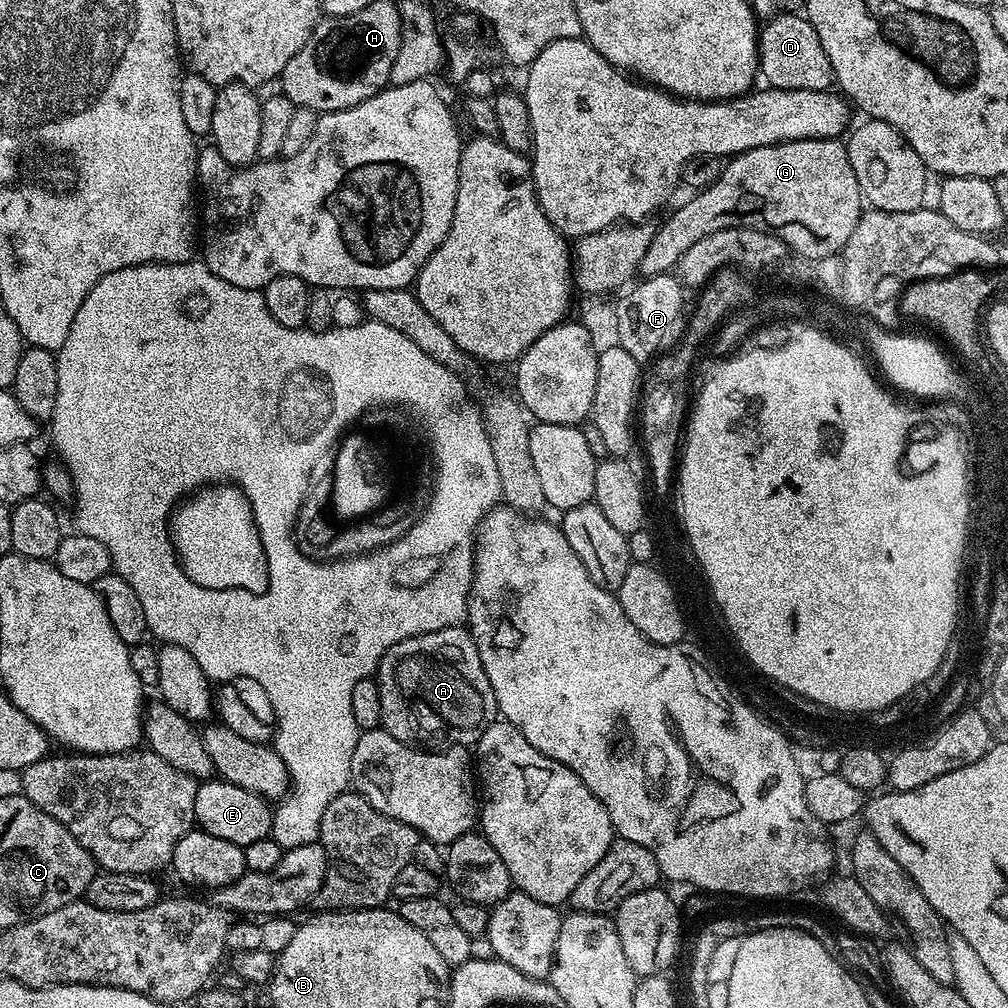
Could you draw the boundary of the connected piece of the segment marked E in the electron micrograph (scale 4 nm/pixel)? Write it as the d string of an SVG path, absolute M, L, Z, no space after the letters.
M219 778L203 781L197 787L194 798L194 814L199 831L214 834L214 838L222 838L226 842L234 842L234 846L242 849L250 846L250 842L271 837L273 811L273 805L258 794L250 794L250 790L242 790L242 786L234 786Z

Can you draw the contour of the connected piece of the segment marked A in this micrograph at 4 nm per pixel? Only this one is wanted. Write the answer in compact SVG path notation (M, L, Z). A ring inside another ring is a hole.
M467 627L434 630L430 634L418 634L414 638L406 638L406 642L398 642L398 646L390 646L386 654L380 659L378 669L378 683L382 698L381 725L385 732L389 732L398 742L419 746L425 750L443 750L449 746L472 746L479 740L480 735L495 724L498 719L498 709L494 698L494 686L490 686L490 678L486 678L486 670L482 670L482 658L478 658L478 646L472 641L472 633Z

